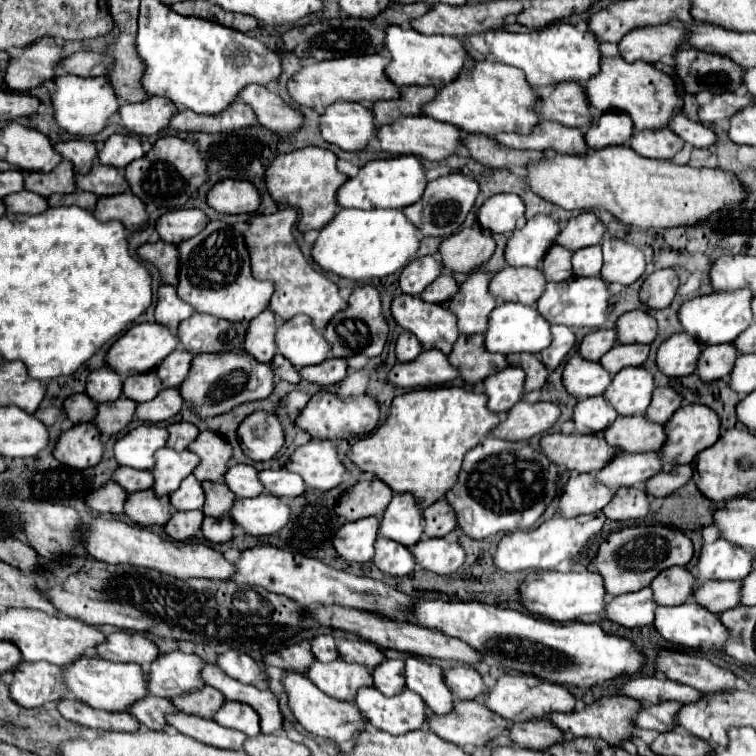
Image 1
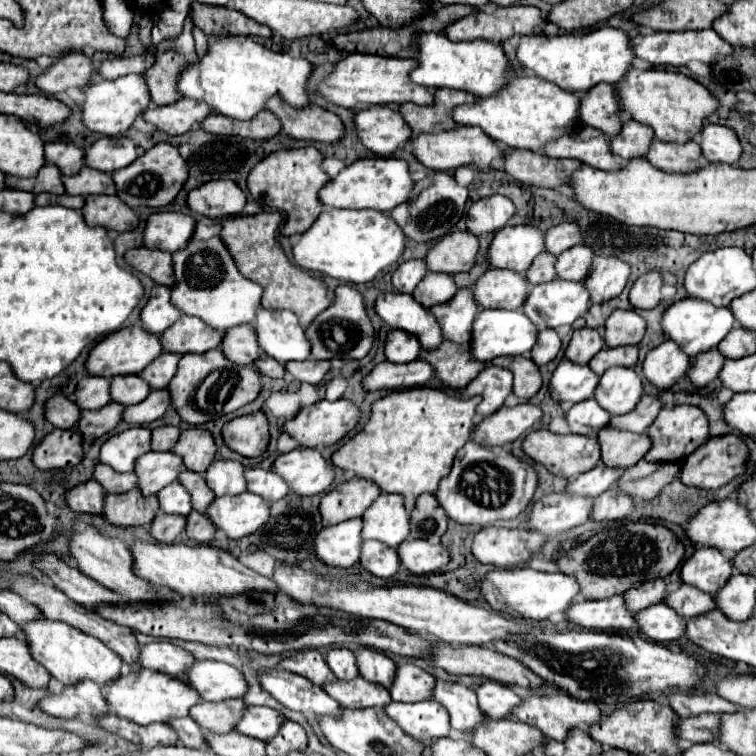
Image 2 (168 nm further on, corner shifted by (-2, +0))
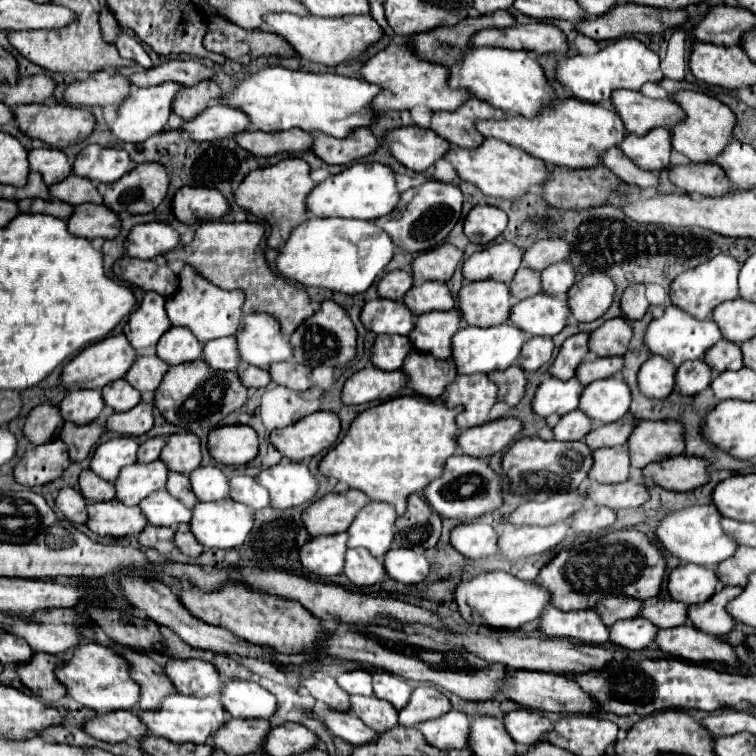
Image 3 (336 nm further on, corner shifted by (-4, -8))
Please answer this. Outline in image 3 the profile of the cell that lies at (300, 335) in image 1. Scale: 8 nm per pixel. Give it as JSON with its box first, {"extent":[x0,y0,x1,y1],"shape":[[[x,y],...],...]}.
{"extent":[236,314,292,368],"shape":[[[244,314],[236,332],[236,344],[240,360],[258,368],[268,368],[292,356],[288,338],[282,336],[278,320],[270,314]]]}

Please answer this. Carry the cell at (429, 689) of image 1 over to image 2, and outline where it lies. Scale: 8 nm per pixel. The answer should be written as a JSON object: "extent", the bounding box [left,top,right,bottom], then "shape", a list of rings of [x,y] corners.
{"extent":[432,678,484,734],"shape":[[[438,678],[432,690],[432,698],[448,710],[452,728],[464,734],[468,734],[476,724],[480,724],[484,716],[478,708],[476,694],[468,686],[462,686],[458,682]]]}

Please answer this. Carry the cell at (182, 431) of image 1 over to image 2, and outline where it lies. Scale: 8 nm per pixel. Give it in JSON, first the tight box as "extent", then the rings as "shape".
{"extent":[152,426,180,450],"shape":[[[160,426],[152,430],[152,450],[172,450],[176,440],[180,438],[180,428],[178,426]]]}

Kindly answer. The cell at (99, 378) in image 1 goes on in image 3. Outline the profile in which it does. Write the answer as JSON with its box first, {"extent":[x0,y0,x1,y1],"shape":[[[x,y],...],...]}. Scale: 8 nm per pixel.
{"extent":[58,390,104,424],"shape":[[[68,390],[58,408],[64,420],[74,424],[90,424],[100,416],[104,400],[100,390]]]}

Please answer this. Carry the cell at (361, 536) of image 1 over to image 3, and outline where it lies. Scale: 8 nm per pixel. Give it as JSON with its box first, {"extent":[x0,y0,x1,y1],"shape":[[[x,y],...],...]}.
{"extent":[300,532,348,576],"shape":[[[346,532],[332,536],[316,536],[300,548],[300,562],[308,572],[316,576],[336,576],[344,568],[344,554],[348,550],[346,542]]]}

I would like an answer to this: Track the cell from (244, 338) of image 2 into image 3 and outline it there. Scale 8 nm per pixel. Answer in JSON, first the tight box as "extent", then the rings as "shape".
{"extent":[202,336,240,370],"shape":[[[226,336],[206,342],[202,350],[202,360],[206,360],[206,364],[210,364],[210,368],[214,370],[234,370],[240,362],[236,350],[236,338]]]}

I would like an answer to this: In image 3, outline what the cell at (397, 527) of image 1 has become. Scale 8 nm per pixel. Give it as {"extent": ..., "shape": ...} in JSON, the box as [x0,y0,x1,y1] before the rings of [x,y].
{"extent":[348,502,396,560],"shape":[[[368,502],[348,528],[348,548],[362,546],[382,560],[394,540],[394,522],[396,510],[390,504]]]}

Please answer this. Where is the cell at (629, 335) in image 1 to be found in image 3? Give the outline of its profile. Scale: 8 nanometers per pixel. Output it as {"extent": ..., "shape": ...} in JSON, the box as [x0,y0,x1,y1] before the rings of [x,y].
{"extent":[590,318,632,356],"shape":[[[624,318],[606,320],[600,328],[590,332],[590,352],[602,356],[622,356],[632,338],[632,328]]]}

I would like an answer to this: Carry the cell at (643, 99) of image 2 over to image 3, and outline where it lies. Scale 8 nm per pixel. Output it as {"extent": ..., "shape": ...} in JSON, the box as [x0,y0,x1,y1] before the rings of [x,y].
{"extent":[672,92,736,164],"shape":[[[678,92],[676,96],[672,96],[672,100],[676,100],[686,112],[686,120],[672,128],[672,148],[682,152],[696,164],[714,162],[716,156],[724,150],[724,146],[732,140],[736,114],[720,100],[700,92]]]}

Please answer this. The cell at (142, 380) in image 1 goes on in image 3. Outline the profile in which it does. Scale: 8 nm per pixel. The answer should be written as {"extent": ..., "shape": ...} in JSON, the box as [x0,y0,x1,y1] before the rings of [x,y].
{"extent":[102,378,140,412],"shape":[[[124,378],[102,388],[102,398],[114,412],[126,412],[140,402],[140,392],[132,388]]]}

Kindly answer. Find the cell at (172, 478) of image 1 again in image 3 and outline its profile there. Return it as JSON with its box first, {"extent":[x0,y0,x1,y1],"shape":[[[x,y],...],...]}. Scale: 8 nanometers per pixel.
{"extent":[114,460,168,506],"shape":[[[156,460],[150,464],[134,462],[118,474],[118,480],[114,482],[116,498],[126,506],[138,506],[140,500],[144,500],[154,490],[166,488],[168,470],[166,466]]]}

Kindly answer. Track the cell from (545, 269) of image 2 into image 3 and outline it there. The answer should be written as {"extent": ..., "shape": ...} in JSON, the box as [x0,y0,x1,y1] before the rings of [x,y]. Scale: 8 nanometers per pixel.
{"extent":[510,266,542,300],"shape":[[[526,266],[518,268],[518,272],[514,274],[514,280],[510,282],[510,294],[516,300],[524,300],[524,298],[538,294],[540,290],[542,290],[540,288],[540,274],[526,268]]]}

